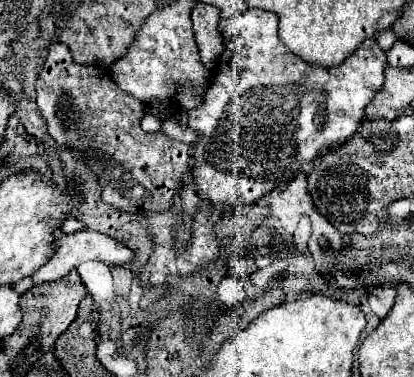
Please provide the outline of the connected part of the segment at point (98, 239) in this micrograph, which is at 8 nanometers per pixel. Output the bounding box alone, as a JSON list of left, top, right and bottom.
[34,230,134,284]

